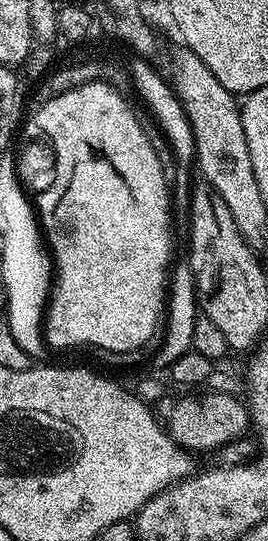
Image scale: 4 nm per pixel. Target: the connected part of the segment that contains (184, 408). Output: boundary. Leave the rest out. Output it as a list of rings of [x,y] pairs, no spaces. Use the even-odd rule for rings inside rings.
[[[192,392],[189,398],[176,398],[172,414],[166,418],[166,429],[179,446],[197,455],[207,450],[219,452],[236,439],[243,439],[250,430],[247,405],[235,394]],[[204,393],[204,394],[200,394]],[[197,450],[197,451],[196,451]]]

